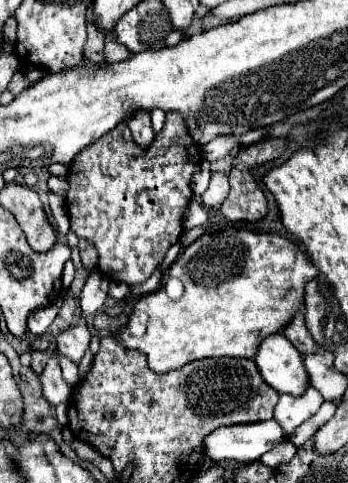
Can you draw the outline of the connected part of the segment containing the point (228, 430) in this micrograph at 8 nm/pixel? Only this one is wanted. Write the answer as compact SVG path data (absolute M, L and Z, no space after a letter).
M275 420L223 426L203 438L203 454L211 460L253 462L283 440L283 430Z

